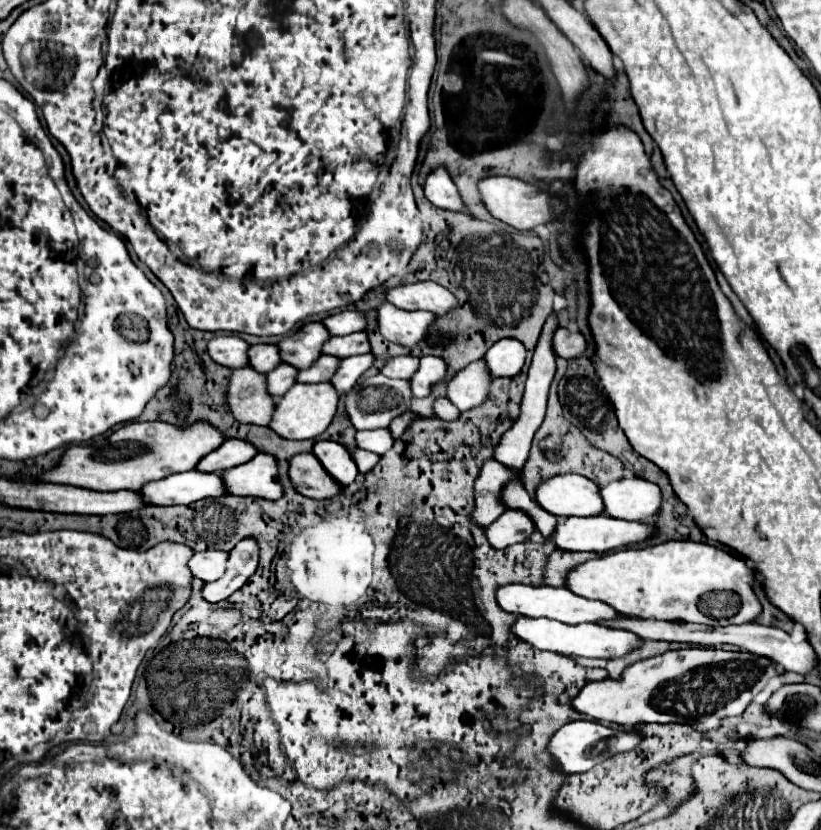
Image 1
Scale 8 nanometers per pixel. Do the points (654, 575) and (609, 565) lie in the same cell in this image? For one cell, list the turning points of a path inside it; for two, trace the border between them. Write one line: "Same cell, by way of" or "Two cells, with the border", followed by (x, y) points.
Same cell, by way of (654, 576)

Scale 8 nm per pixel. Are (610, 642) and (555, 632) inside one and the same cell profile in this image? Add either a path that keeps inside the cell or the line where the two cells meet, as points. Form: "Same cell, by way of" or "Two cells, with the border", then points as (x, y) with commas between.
Same cell, by way of (583, 641)

